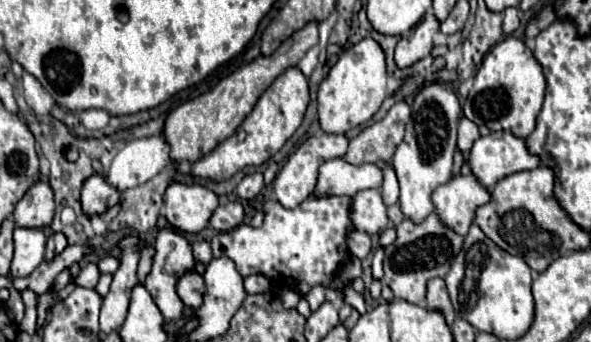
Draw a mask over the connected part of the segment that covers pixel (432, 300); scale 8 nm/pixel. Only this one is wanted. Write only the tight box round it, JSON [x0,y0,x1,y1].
[427,277,455,325]

